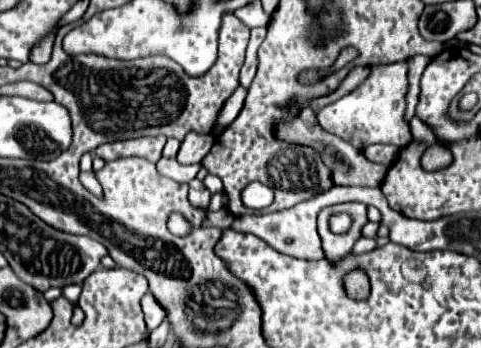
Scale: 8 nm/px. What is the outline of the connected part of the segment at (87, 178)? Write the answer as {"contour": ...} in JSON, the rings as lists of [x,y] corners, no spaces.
{"contour":[[[80,173],[80,181],[86,189],[90,189],[91,193],[96,193],[97,197],[102,197],[103,193],[101,190],[101,184],[98,179],[96,179],[96,173]]]}

